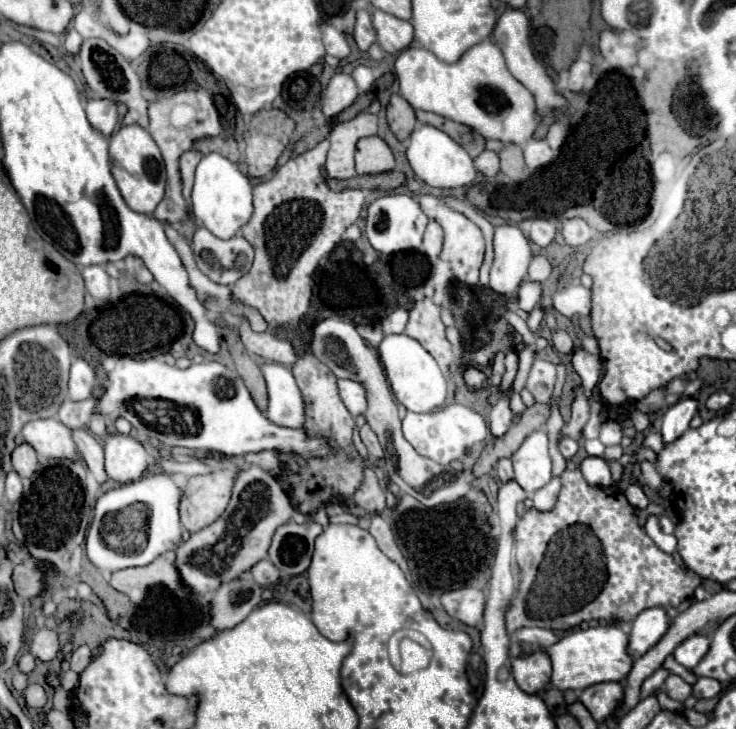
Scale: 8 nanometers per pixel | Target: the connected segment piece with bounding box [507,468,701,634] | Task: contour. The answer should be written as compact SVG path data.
M567 468L563 478L563 488L559 494L559 504L547 514L539 514L535 508L525 510L515 528L515 558L523 568L523 580L519 594L507 612L507 630L513 634L525 626L539 626L547 630L571 630L581 622L605 620L629 624L643 610L653 606L679 606L683 600L693 596L693 590L701 586L701 578L689 568L679 566L671 554L661 552L645 530L637 522L635 508L629 504L623 492L609 492L599 486L589 486L581 478L579 468Z

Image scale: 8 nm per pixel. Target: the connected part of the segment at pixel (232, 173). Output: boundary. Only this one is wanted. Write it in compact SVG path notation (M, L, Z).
M207 154L197 166L195 186L191 194L191 210L201 224L211 230L217 238L233 238L249 222L253 214L253 184L237 164L229 162L221 154Z

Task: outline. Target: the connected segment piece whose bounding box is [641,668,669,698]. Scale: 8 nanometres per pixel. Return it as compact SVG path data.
M659 668L655 671L650 677L648 677L643 683L641 687L641 695L643 698L647 697L651 692L649 686L656 686L656 690L658 690L666 678L668 677L669 672L664 668Z

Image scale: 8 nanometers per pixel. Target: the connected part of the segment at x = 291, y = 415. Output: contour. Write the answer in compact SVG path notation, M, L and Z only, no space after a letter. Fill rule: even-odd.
M263 364L261 372L267 380L269 390L269 408L265 416L279 424L289 428L299 428L305 422L305 400L301 396L301 390L297 388L297 382L283 364Z

